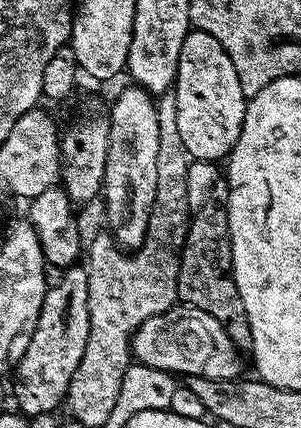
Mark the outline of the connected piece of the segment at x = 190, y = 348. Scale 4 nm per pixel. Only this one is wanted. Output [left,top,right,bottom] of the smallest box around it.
[132,303,242,379]

